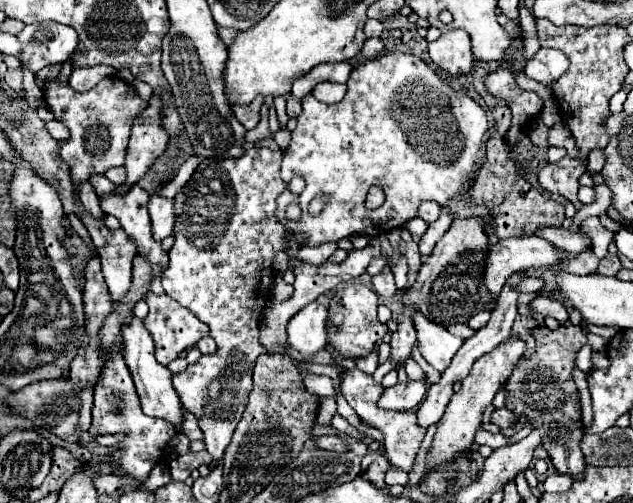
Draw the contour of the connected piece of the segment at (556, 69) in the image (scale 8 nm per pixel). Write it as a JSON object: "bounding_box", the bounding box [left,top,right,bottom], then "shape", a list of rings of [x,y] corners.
{"bounding_box":[525,47,569,85],"shape":[[[541,47],[535,57],[531,57],[525,65],[525,75],[539,81],[541,85],[555,83],[569,69],[569,59],[559,49]]]}

